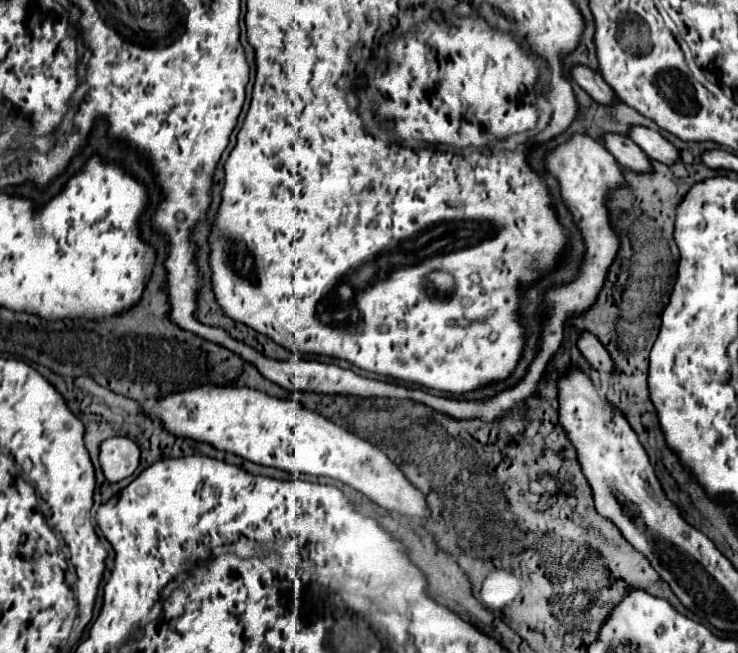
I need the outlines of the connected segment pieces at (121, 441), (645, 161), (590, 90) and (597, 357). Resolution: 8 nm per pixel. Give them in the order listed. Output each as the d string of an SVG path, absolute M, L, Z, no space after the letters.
M109 438L101 444L101 466L109 482L129 478L141 460L139 446L131 438Z
M607 132L601 136L601 144L615 156L615 160L635 172L647 172L651 168L649 158L645 156L645 152L625 134L615 134L615 132Z
M575 64L569 68L569 74L571 74L571 80L575 84L579 84L595 102L599 104L611 104L615 94L613 90L605 84L605 80L591 68L583 66L583 64Z
M581 332L577 338L577 348L581 350L581 354L589 360L589 364L595 366L595 370L601 372L613 372L613 362L607 354L607 350L603 348L603 344L591 334L591 332Z

